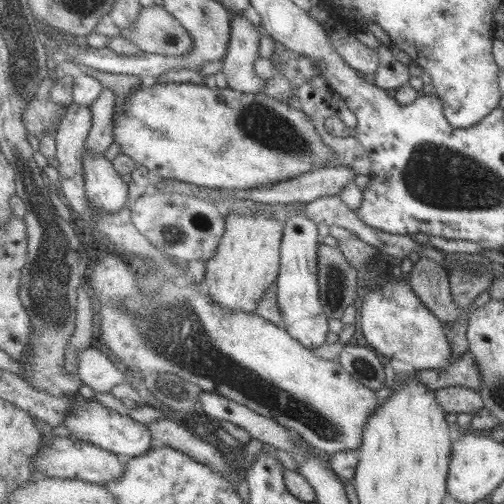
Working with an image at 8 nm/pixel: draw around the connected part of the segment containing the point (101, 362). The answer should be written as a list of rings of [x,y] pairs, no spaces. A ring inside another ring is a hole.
[[[87,348],[79,354],[77,376],[94,392],[110,393],[115,386],[127,382],[120,364],[111,362],[101,350]]]

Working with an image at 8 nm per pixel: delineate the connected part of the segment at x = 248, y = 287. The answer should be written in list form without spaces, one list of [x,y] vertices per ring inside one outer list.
[[[265,213],[227,214],[227,230],[213,258],[205,262],[207,294],[220,306],[255,314],[270,286],[278,280],[286,225]]]

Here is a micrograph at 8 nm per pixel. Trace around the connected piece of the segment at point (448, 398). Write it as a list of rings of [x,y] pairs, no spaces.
[[[464,386],[439,388],[435,391],[437,400],[447,412],[455,414],[475,413],[484,407],[484,400],[479,391]]]

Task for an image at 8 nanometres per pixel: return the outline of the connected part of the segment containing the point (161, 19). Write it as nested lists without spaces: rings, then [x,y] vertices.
[[[143,7],[135,27],[119,28],[120,34],[141,50],[165,56],[189,54],[193,36],[165,7]]]

